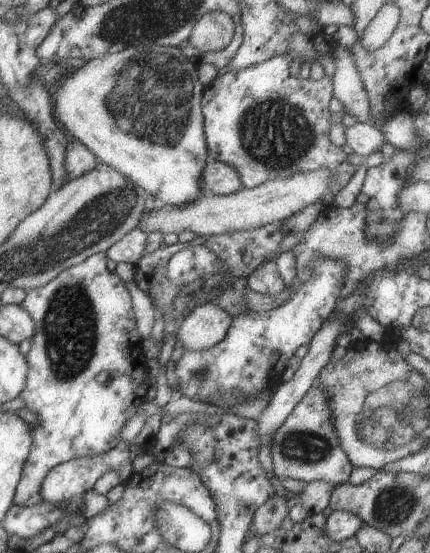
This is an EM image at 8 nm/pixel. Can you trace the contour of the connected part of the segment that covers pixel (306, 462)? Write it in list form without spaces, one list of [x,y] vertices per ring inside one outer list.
[[[312,384],[272,434],[270,444],[271,474],[276,476],[279,482],[285,478],[293,478],[303,483],[323,480],[323,482],[333,484],[334,488],[347,482],[352,466],[348,456],[345,456],[339,446],[326,400],[322,387],[319,384]]]

